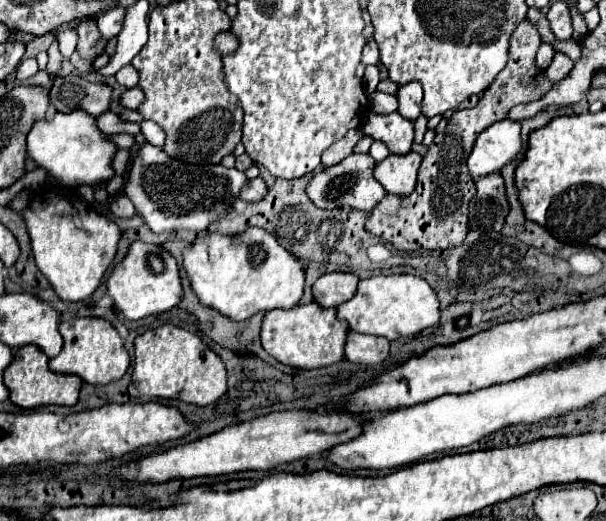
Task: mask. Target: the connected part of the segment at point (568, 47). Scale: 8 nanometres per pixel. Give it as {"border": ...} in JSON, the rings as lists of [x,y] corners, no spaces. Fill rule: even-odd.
{"border":[[[572,38],[566,41],[556,41],[554,44],[554,48],[558,52],[562,52],[570,59],[572,59],[573,62],[576,62],[581,55],[581,49],[577,42],[575,42]]]}

